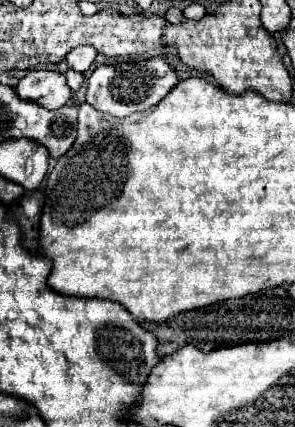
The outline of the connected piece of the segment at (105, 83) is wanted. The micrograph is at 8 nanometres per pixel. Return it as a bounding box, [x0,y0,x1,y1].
[86,56,178,118]

